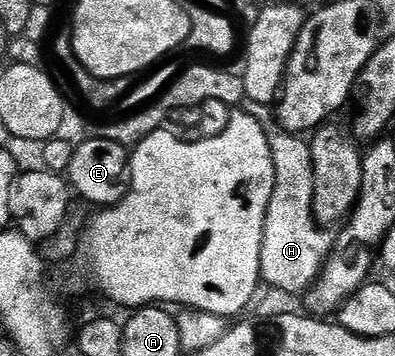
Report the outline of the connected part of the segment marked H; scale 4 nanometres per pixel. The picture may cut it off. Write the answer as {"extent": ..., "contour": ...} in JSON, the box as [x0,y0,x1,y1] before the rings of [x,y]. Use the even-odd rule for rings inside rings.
{"extent":[261,128,334,296],"contour":[[[279,128],[269,133],[268,143],[276,169],[276,183],[266,208],[266,224],[262,232],[261,281],[266,286],[300,296],[312,286],[328,261],[334,238],[312,215],[314,168],[311,145],[301,135],[289,134]]]}

